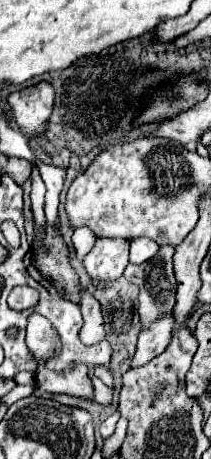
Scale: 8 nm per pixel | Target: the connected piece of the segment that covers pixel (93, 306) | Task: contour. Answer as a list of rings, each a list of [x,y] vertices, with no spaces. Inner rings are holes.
[[[82,289],[80,293],[80,311],[84,317],[84,325],[80,329],[80,341],[84,345],[96,345],[104,339],[104,321],[102,321],[102,311],[100,311],[100,303],[86,291]]]

